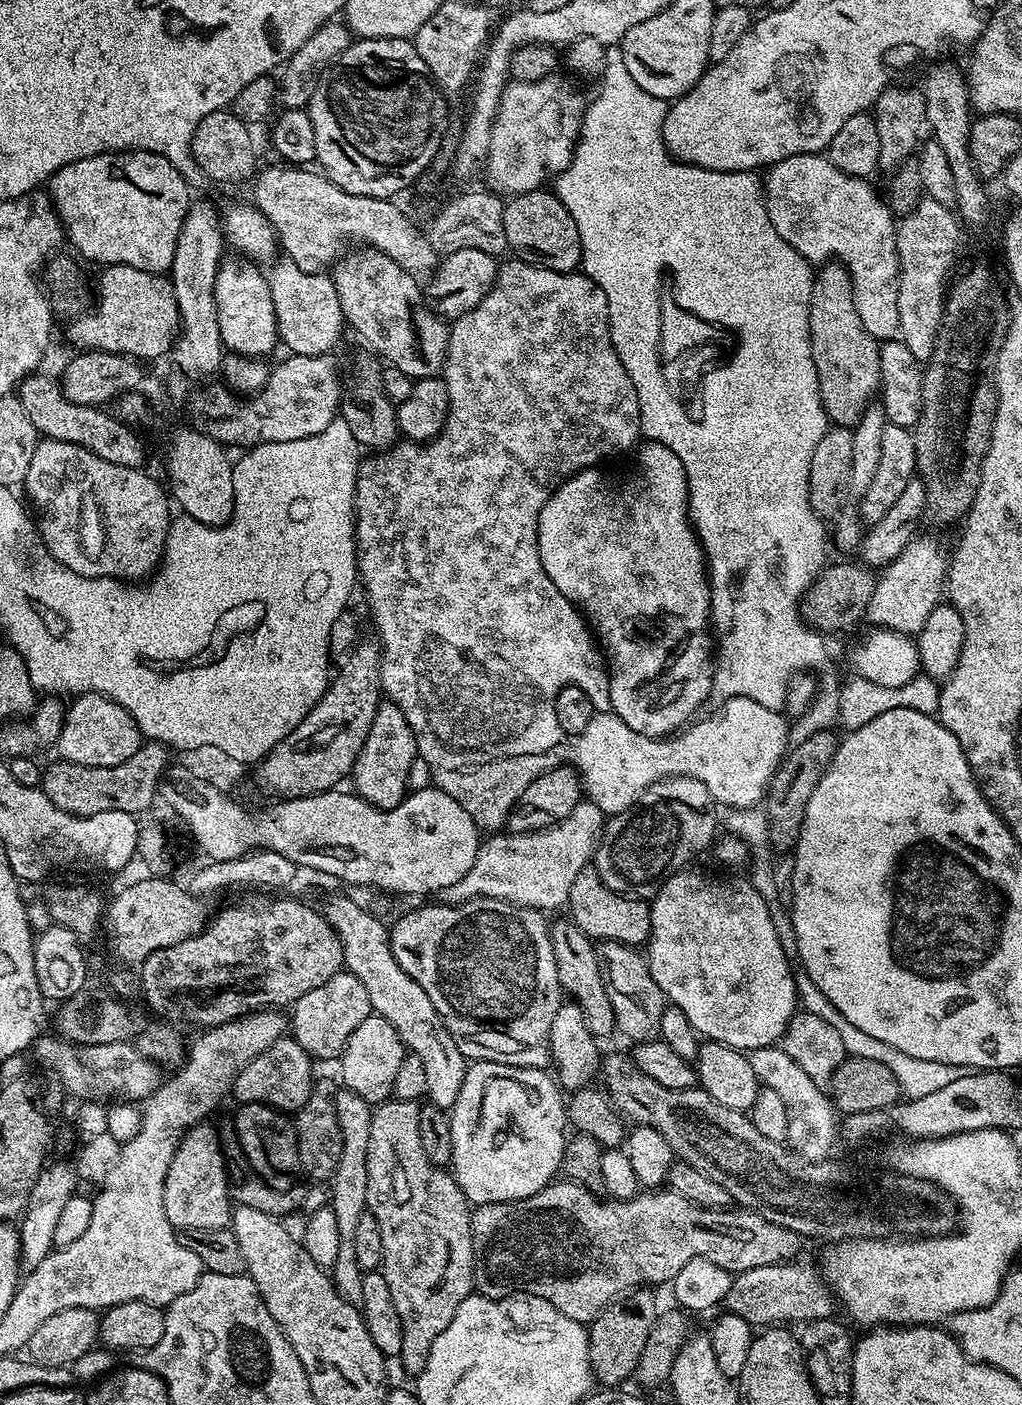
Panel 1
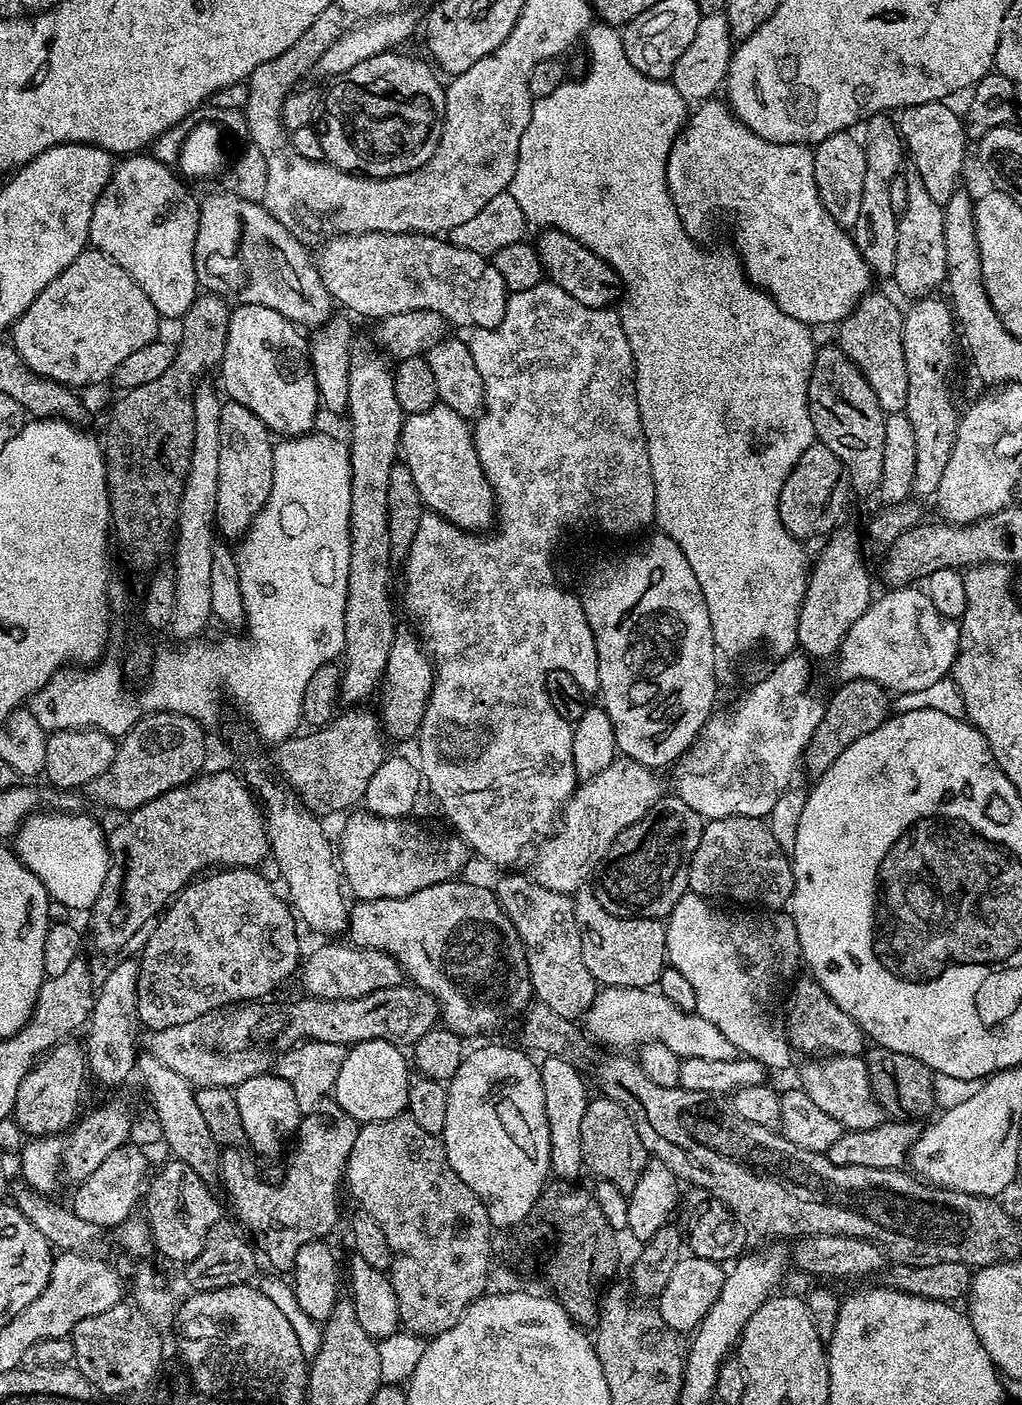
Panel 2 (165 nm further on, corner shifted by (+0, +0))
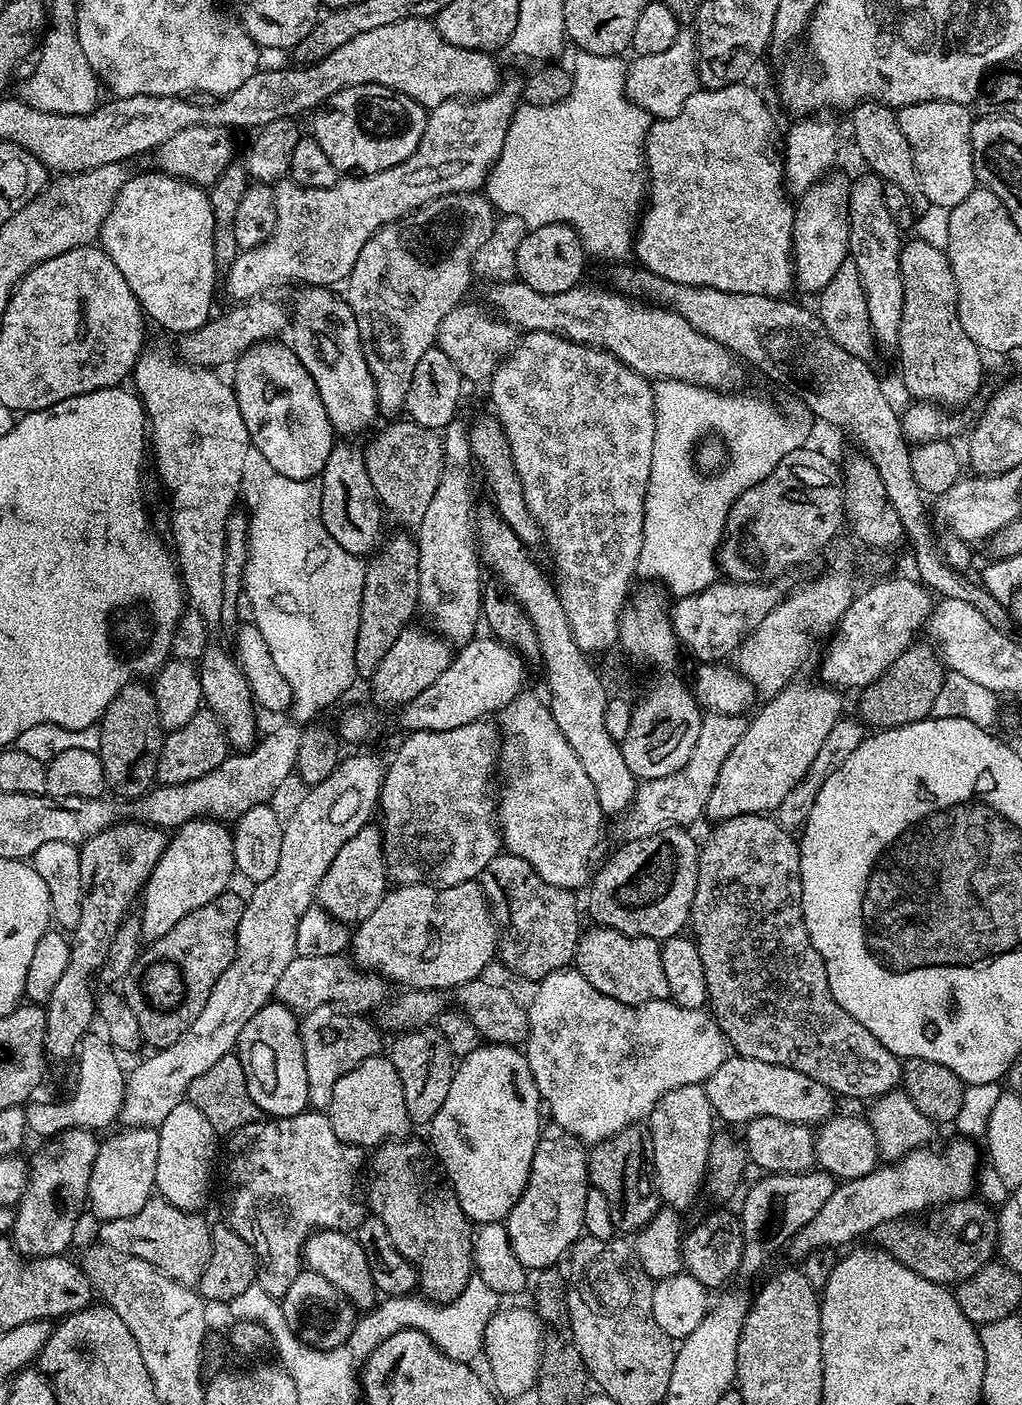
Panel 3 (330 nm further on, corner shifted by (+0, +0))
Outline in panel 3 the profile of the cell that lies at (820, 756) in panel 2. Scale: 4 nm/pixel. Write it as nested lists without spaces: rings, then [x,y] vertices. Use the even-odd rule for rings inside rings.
[[[915,641],[891,663],[879,679],[861,689],[858,702],[859,719],[878,730],[897,728],[898,725],[927,719],[932,713],[945,675],[946,666],[939,651],[935,651],[933,646],[926,642]]]

